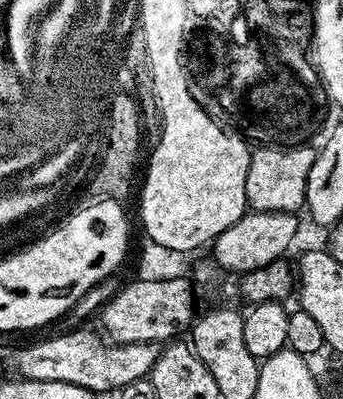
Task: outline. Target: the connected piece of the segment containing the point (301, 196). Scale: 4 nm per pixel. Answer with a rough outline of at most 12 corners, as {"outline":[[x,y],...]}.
{"outline":[[259,145],[245,177],[251,211],[298,212],[316,148]]}

